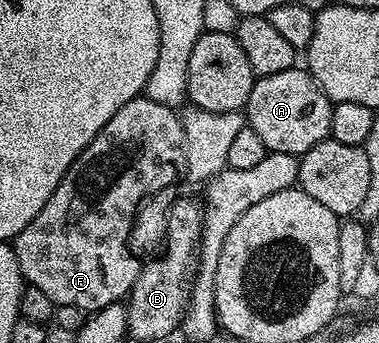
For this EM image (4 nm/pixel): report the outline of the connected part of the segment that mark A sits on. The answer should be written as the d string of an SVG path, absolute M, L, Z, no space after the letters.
M295 67L276 75L257 78L252 95L248 95L244 117L248 128L264 139L267 151L301 155L330 137L332 102L322 94L322 88L305 68Z

